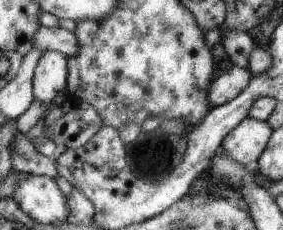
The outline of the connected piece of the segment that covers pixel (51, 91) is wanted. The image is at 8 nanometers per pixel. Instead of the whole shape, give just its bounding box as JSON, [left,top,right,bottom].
[31,51,68,104]

